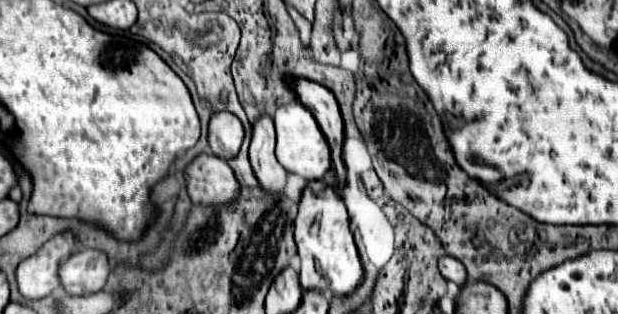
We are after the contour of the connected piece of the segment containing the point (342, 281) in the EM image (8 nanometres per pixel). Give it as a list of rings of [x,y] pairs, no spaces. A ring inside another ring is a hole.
[[[308,180],[302,190],[298,204],[298,216],[294,220],[294,236],[298,246],[300,266],[300,284],[304,290],[332,290],[338,296],[350,294],[362,280],[362,264],[354,244],[354,236],[348,228],[348,212],[344,200],[340,198],[334,186],[324,180]]]

